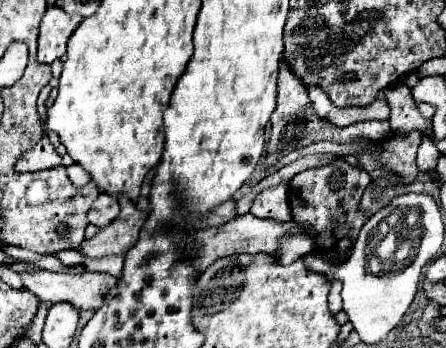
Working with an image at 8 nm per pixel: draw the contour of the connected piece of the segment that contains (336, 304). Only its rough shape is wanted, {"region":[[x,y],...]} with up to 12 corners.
{"region":[[326,276],[332,280],[328,304],[332,314],[342,310],[340,288],[342,282]]}

